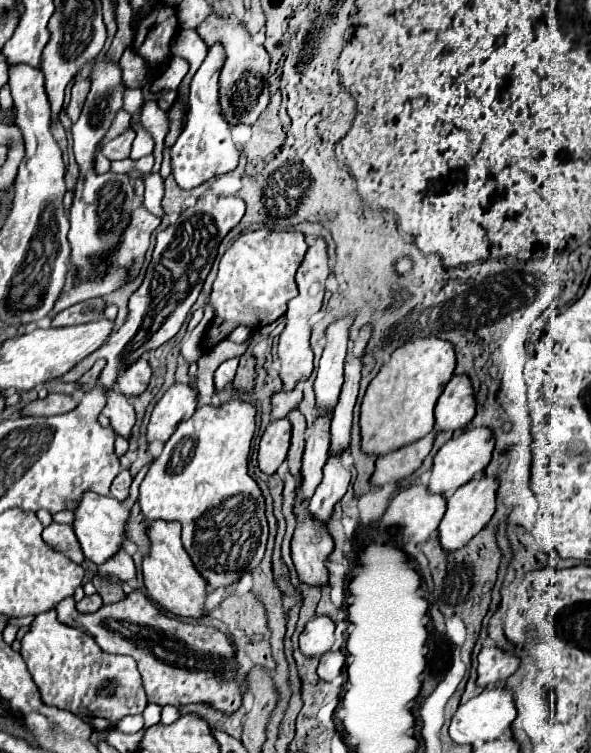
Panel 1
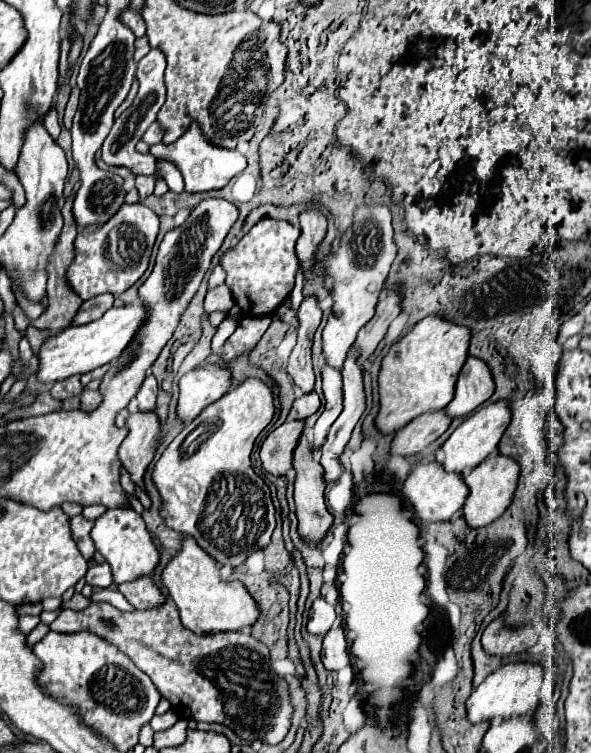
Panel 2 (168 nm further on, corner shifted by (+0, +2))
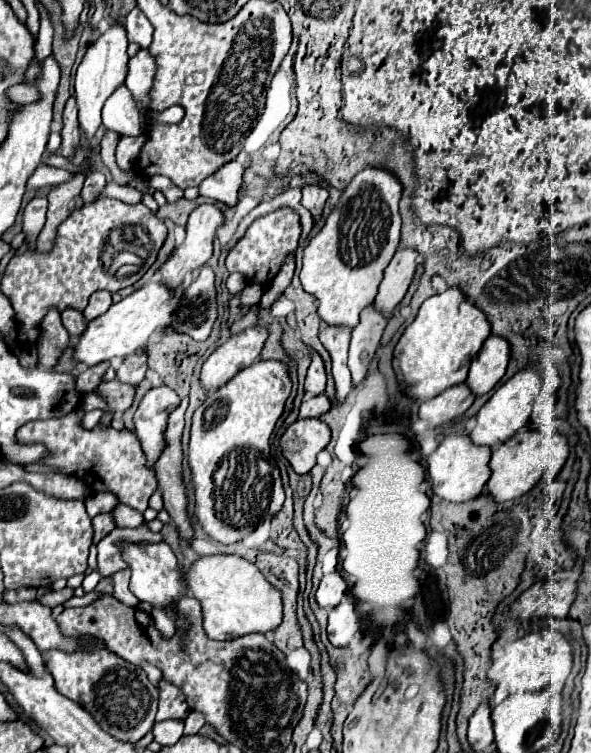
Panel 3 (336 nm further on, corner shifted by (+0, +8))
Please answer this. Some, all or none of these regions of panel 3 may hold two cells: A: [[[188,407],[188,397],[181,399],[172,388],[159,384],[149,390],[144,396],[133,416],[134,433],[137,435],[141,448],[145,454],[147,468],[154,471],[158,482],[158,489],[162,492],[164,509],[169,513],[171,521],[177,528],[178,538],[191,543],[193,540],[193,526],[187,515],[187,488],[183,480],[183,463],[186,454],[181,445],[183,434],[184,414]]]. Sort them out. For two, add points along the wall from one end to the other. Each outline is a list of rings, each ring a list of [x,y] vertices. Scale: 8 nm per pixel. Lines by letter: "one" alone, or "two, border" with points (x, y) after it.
A: two, border (182, 399), (167, 418), (163, 435), (165, 446), (153, 464), (154, 470)

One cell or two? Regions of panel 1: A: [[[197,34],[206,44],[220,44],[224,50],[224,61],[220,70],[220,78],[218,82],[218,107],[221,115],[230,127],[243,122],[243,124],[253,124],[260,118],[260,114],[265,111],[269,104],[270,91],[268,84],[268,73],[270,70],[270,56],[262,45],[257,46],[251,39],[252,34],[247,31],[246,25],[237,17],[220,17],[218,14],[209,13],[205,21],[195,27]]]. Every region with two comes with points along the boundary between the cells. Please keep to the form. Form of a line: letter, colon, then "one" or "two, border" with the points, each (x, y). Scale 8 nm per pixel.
A: one

